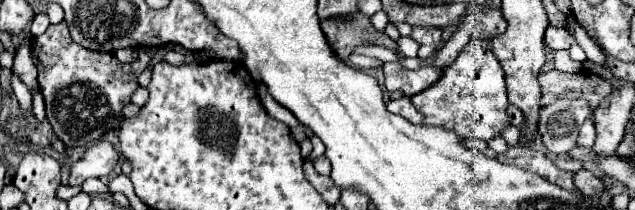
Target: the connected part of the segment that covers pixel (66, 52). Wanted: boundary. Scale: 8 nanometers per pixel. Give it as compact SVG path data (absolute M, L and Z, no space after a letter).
M62 20L60 24L48 26L48 30L42 36L36 36L32 40L32 60L38 68L38 82L46 104L46 118L52 124L52 130L56 136L68 146L68 148L80 148L90 142L96 142L102 134L108 130L114 130L122 122L122 108L130 102L132 92L138 88L138 76L146 68L148 60L152 58L152 48L142 48L138 52L138 60L132 64L120 64L114 54L108 52L92 52L88 48L82 48L80 44L70 40L68 24Z

